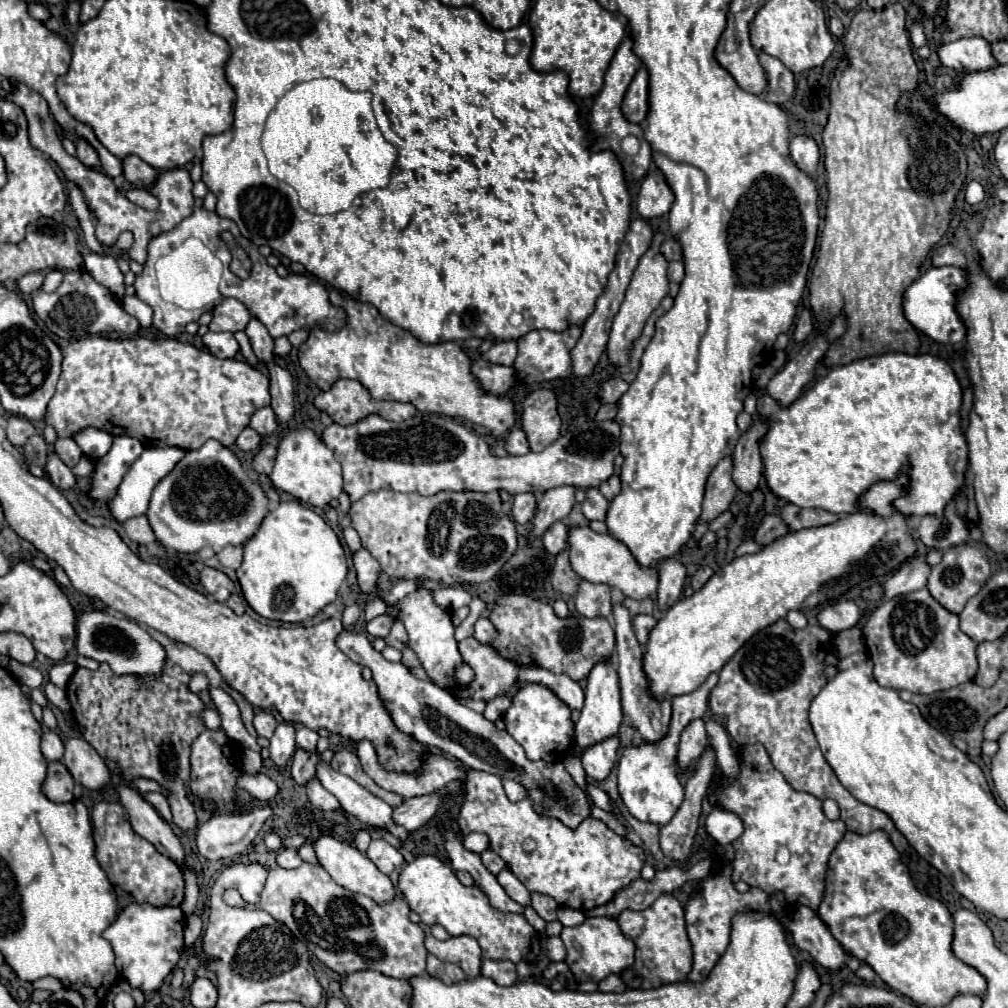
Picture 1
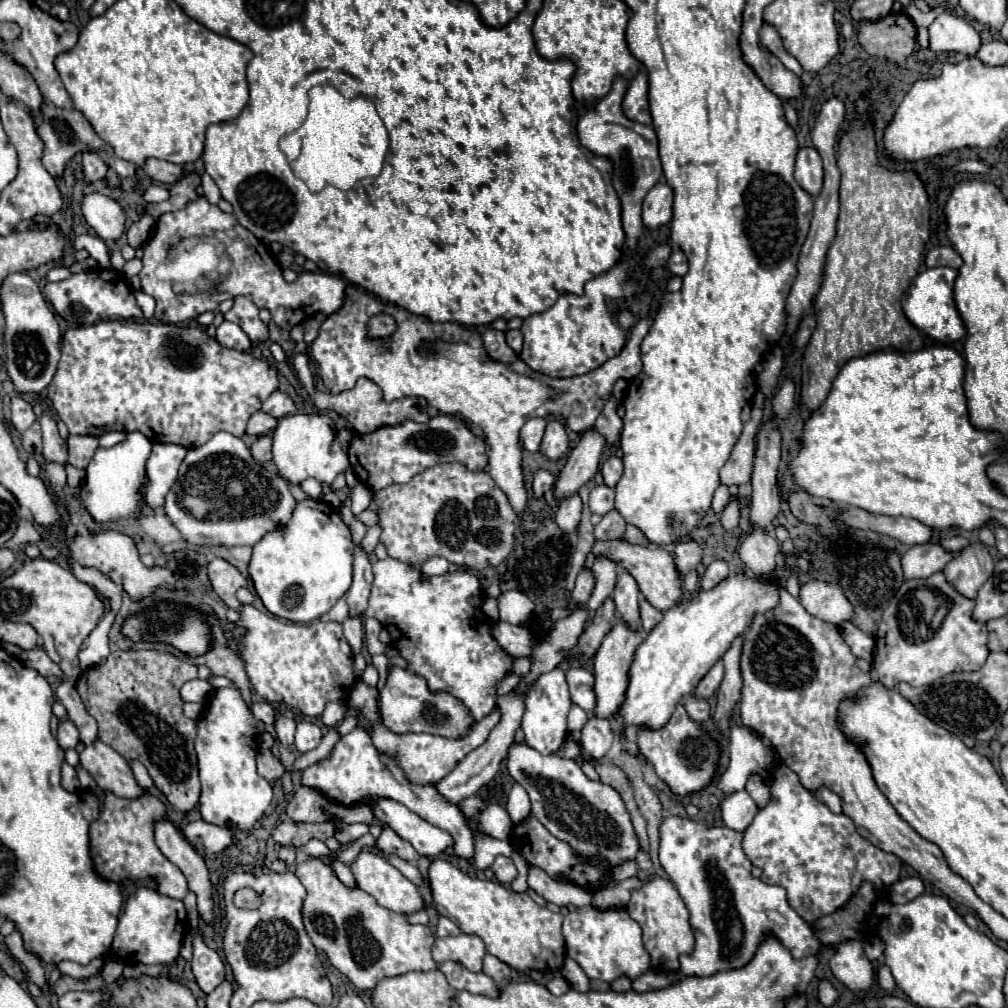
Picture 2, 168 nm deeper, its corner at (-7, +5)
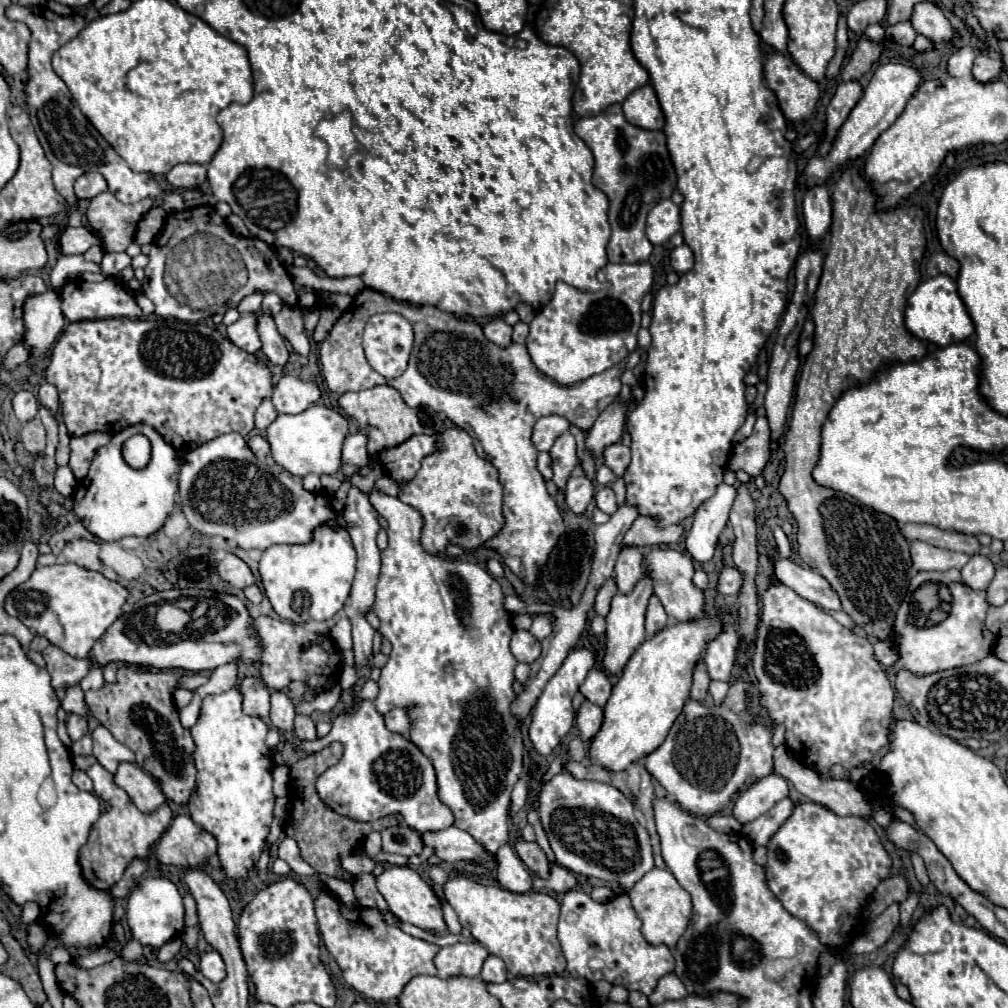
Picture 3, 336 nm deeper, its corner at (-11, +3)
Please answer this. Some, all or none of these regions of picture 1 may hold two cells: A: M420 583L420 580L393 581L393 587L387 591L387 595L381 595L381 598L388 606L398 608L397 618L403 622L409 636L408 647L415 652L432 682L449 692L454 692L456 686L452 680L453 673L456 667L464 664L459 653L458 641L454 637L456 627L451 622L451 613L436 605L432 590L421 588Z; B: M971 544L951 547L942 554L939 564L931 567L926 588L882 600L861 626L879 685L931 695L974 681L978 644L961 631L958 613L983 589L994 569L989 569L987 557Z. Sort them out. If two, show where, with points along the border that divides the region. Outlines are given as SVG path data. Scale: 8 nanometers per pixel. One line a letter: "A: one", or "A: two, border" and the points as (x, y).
A: two, border (420, 587), (407, 594), (395, 606)
B: two, border (926, 588), (942, 606), (957, 614)

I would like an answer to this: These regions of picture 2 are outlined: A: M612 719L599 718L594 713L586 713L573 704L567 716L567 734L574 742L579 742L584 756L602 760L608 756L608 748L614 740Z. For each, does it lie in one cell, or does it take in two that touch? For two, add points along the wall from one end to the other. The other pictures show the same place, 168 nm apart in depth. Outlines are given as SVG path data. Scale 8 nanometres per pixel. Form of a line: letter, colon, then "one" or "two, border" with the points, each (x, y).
A: two, border (589, 713), (581, 727), (579, 741)

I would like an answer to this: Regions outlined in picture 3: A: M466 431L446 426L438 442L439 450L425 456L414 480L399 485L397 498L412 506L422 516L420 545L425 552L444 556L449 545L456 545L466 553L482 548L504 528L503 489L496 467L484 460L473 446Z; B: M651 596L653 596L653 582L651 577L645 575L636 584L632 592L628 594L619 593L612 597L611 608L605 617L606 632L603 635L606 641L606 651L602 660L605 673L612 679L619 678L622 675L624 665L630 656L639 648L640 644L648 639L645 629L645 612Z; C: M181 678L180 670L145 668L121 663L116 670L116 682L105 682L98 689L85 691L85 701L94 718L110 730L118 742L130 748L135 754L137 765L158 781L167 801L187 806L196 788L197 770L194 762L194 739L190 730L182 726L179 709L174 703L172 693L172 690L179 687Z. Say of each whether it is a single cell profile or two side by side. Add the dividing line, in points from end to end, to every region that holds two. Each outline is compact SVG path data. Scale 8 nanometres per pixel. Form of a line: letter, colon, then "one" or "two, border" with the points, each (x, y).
A: one
B: one
C: one

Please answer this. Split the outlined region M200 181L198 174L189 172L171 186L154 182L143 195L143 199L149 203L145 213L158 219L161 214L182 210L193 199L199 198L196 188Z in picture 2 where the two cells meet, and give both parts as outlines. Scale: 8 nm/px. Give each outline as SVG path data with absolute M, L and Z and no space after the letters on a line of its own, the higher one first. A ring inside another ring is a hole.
M194 172L185 173L183 178L169 186L170 199L160 203L149 203L145 213L158 219L161 214L182 210L193 199L199 198L196 188L200 185L200 181L198 174Z
M154 182L147 187L143 199L148 203L160 203L169 200L170 196L169 186Z

